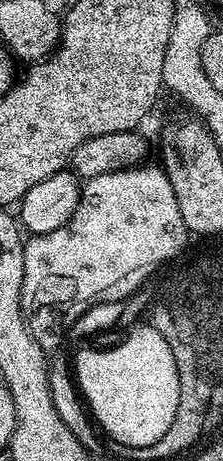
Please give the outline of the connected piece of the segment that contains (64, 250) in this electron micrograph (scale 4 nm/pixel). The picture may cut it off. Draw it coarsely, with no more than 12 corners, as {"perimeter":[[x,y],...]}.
{"perimeter":[[166,172],[89,178],[72,219],[25,242],[42,349],[137,269],[186,248]]}

